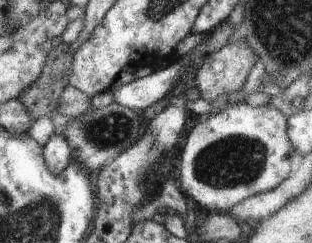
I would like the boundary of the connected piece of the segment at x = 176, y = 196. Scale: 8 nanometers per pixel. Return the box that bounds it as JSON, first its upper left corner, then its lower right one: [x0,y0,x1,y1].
[131,175,193,227]

